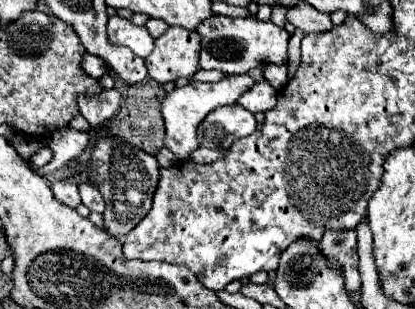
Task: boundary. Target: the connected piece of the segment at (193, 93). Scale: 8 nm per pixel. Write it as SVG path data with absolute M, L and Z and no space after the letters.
M239 74L239 76L227 76L221 82L197 82L191 80L187 86L183 88L175 88L171 94L167 94L163 98L161 110L163 110L163 120L165 120L165 148L169 148L179 160L189 158L191 150L195 150L199 144L193 144L193 134L197 132L197 126L205 120L205 116L225 104L235 104L239 100L239 96L251 88L251 84L255 84L255 80L249 74Z

